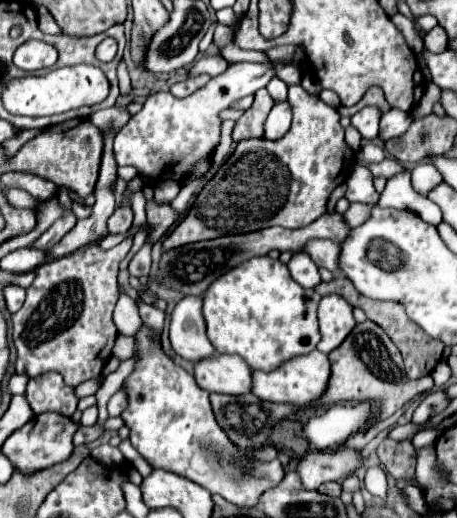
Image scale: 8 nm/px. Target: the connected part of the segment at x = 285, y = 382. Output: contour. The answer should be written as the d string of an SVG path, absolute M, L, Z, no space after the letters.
M315 351L303 357L295 357L291 361L287 361L285 365L281 365L275 371L253 371L253 393L263 399L263 401L271 401L271 403L291 403L291 405L311 405L315 401L319 401L319 397L323 397L323 393L327 391L327 381L331 377L331 363L327 359L325 353Z

